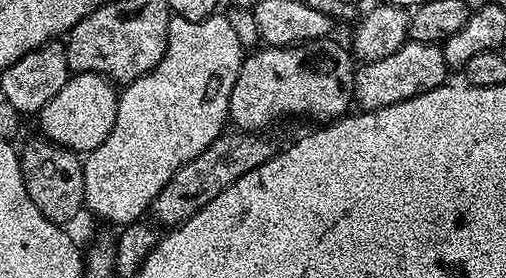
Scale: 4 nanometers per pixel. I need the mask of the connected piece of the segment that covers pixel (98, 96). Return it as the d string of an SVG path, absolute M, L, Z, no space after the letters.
M73 74L67 84L63 84L63 88L59 88L59 92L55 92L55 96L51 96L48 104L41 109L40 133L50 142L66 146L84 156L90 150L99 148L99 144L111 136L111 128L115 128L118 97L118 87L103 75Z

